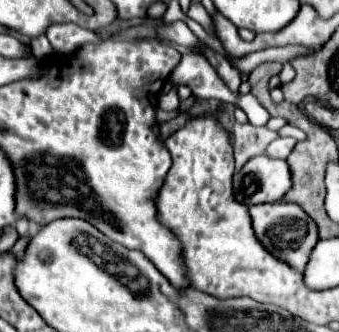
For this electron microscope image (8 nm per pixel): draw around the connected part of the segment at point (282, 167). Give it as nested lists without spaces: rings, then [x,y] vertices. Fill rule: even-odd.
[[[257,155],[233,175],[233,191],[239,203],[257,205],[279,201],[291,189],[291,169],[283,159]]]

